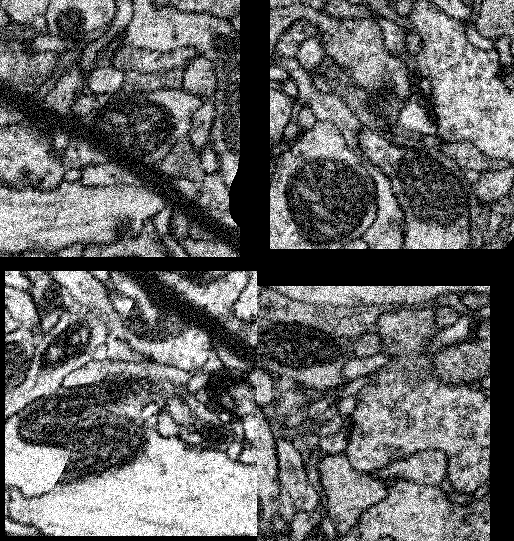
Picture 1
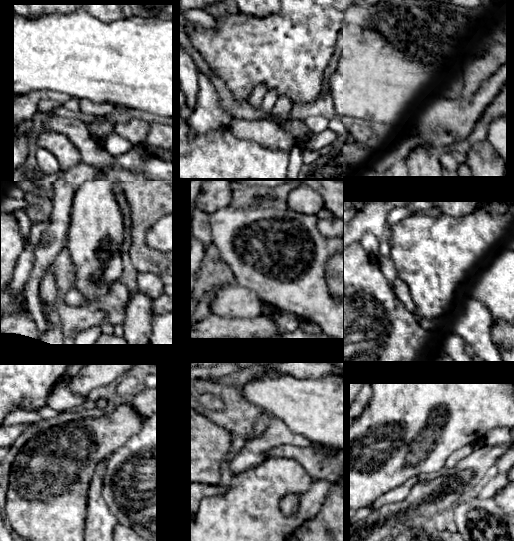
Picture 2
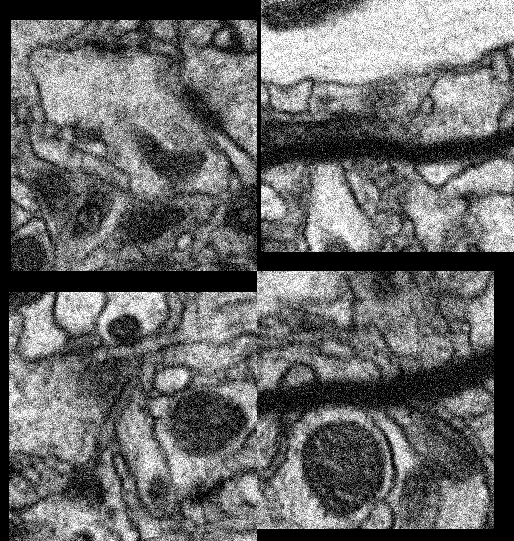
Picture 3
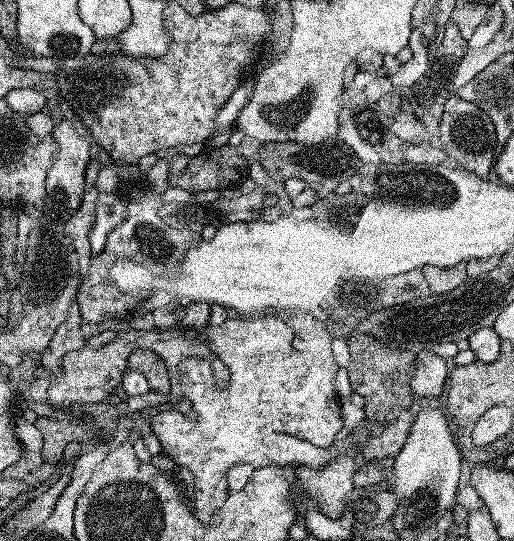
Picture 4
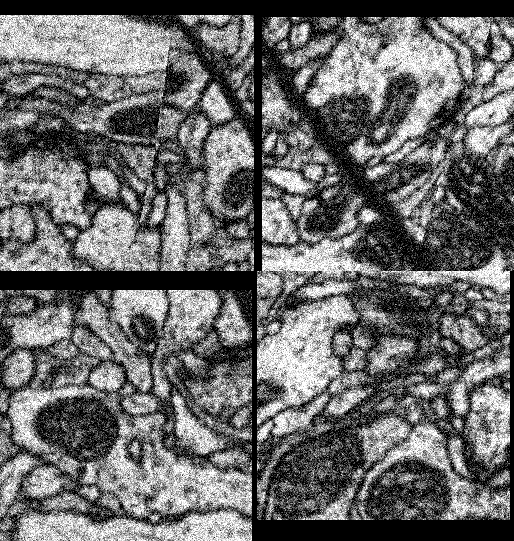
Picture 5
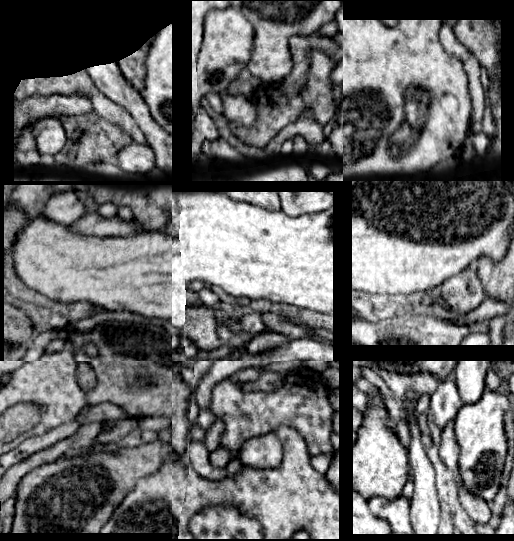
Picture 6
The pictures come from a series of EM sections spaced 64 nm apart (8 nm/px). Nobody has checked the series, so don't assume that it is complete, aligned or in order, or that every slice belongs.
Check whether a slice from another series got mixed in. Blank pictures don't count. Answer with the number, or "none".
none

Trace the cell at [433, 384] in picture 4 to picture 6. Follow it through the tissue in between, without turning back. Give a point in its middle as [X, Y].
[469, 375]

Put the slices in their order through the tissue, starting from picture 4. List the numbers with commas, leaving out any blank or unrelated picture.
4, 3, 1, 2, 5, 6

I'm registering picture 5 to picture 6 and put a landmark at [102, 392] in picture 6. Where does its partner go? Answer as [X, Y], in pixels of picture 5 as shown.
[354, 361]

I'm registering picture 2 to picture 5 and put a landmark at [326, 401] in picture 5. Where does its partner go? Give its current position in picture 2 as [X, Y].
[63, 382]

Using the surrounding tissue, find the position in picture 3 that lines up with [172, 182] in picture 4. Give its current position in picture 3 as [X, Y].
[45, 494]

